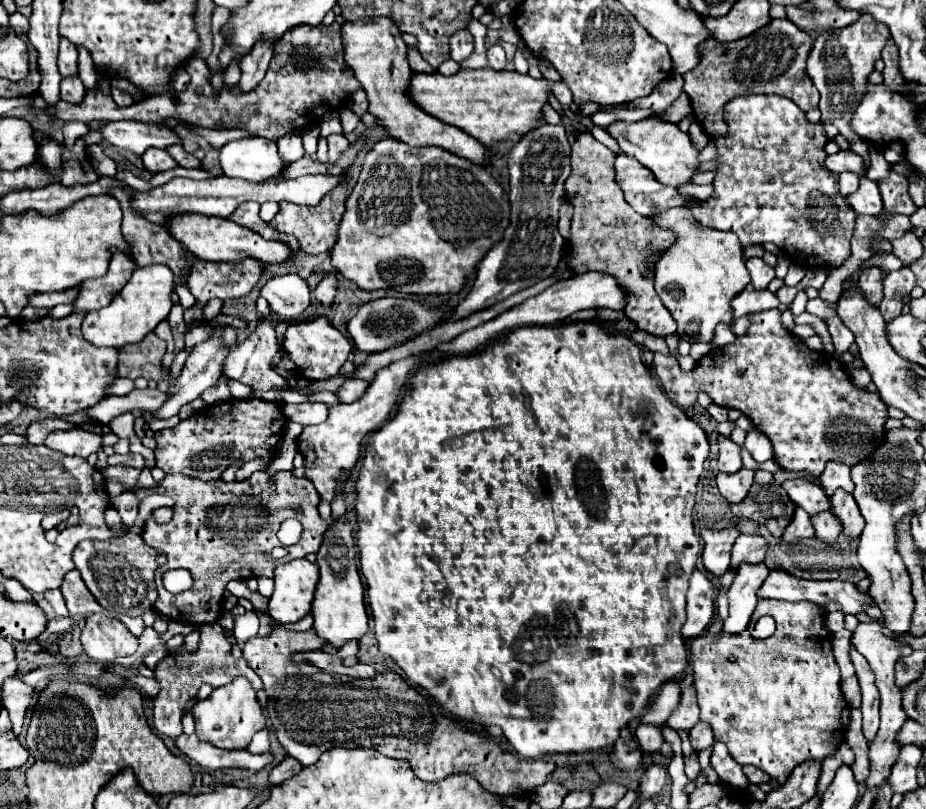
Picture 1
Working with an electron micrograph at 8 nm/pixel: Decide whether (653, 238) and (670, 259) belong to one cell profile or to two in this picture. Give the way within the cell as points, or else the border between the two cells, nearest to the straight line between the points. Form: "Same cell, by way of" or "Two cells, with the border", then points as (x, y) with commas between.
Two cells, with the border (651, 218), (657, 225), (657, 228), (668, 230), (675, 235), (673, 245), (670, 245), (670, 247), (663, 250), (656, 257), (654, 261), (655, 274)

